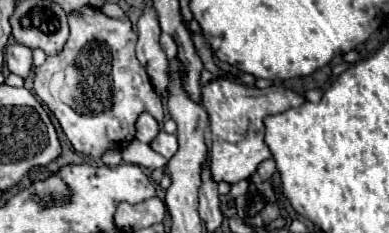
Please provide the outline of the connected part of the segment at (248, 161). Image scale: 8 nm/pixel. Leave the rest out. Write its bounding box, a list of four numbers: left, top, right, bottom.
[201,77,305,185]

